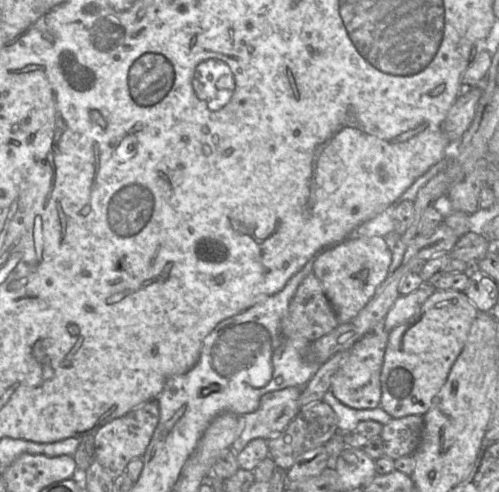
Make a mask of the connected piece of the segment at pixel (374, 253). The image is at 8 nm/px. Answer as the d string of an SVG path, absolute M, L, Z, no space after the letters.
M383 236L360 237L335 243L324 249L314 262L312 272L320 281L339 325L356 317L389 274L392 250Z

